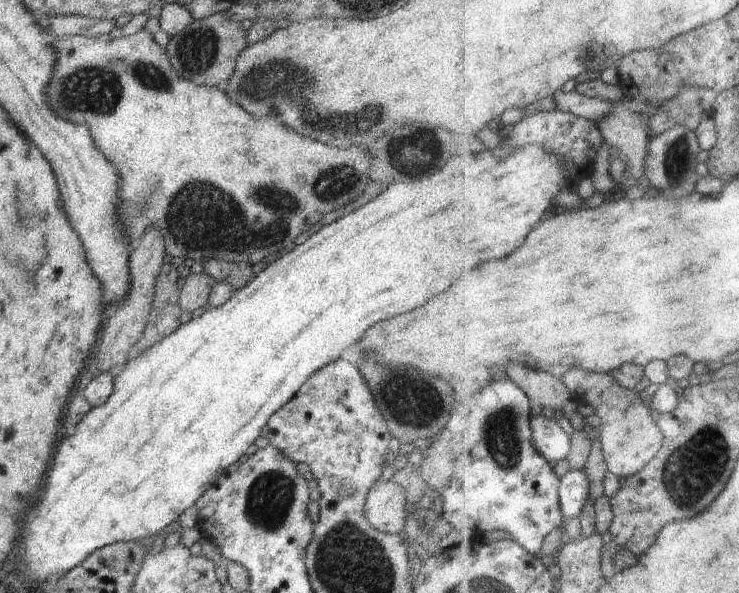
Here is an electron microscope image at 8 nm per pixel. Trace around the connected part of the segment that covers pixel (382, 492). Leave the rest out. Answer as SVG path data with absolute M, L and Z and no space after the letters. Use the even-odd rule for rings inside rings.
M378 479L365 498L365 517L380 532L402 534L410 511L404 489L393 480Z

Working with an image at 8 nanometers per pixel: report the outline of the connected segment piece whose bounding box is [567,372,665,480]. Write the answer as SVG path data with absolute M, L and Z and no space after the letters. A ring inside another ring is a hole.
M574 372L567 376L568 386L575 392L586 394L590 405L602 420L599 438L602 440L602 452L605 452L606 462L610 471L615 472L622 480L641 473L658 453L665 443L665 433L658 423L654 410L642 400L634 389L618 384L611 373ZM600 394L600 398L598 398Z

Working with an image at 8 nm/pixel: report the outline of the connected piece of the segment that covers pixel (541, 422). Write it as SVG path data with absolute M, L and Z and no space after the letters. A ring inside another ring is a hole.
M537 415L530 420L532 441L537 451L553 465L564 458L568 459L571 451L571 436L558 424L558 421Z

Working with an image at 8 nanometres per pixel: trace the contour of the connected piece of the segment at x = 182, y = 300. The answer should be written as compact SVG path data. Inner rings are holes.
M190 273L186 278L186 282L179 291L179 305L185 311L197 314L206 309L207 302L212 292L213 286L216 284L215 278L210 274Z

